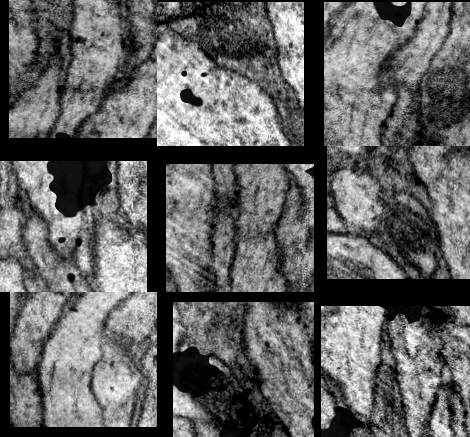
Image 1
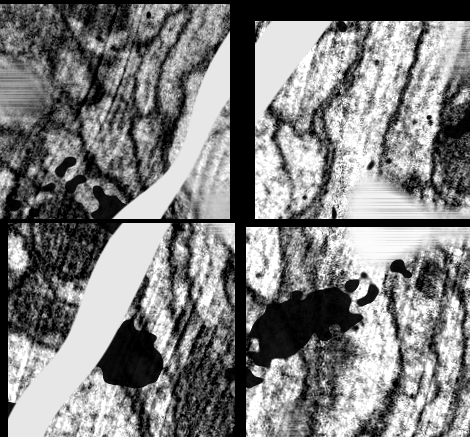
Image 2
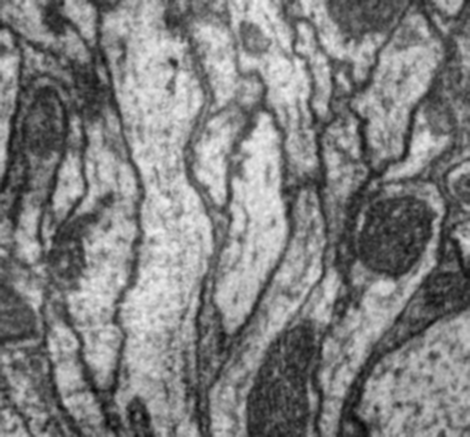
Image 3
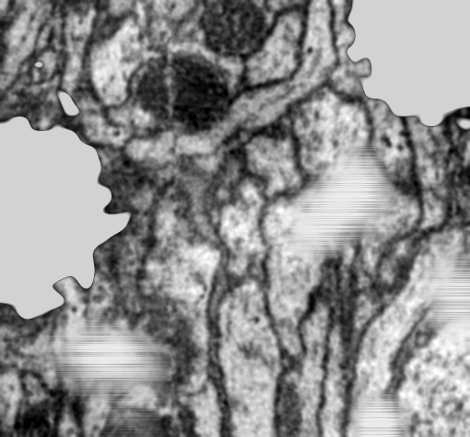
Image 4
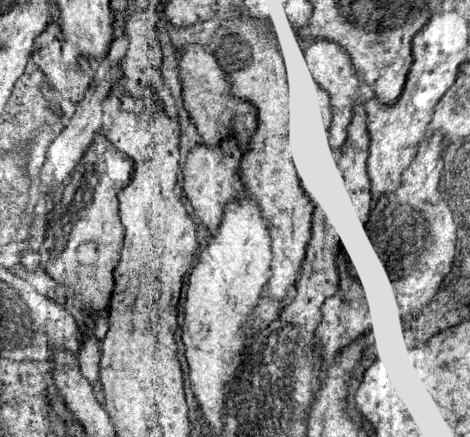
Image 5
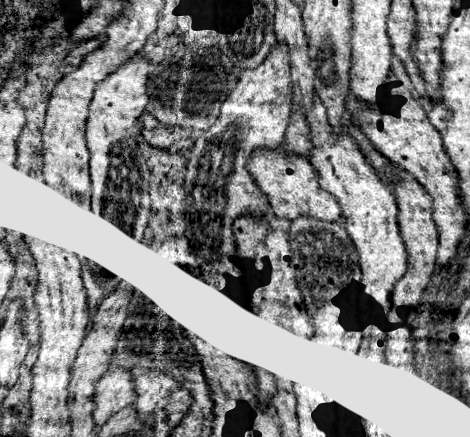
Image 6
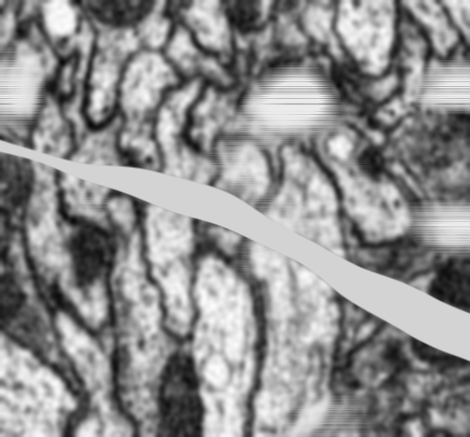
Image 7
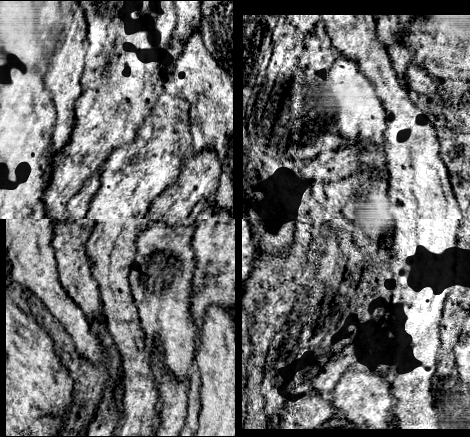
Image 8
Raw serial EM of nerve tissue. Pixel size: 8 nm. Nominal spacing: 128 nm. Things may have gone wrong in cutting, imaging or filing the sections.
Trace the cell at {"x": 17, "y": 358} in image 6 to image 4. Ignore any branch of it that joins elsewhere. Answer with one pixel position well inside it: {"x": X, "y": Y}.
{"x": 8, "y": 383}

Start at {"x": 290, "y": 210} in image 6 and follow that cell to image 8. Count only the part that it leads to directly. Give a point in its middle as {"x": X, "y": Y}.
{"x": 201, "y": 175}

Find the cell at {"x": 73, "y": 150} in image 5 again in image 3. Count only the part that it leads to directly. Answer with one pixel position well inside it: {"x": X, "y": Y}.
{"x": 69, "y": 185}

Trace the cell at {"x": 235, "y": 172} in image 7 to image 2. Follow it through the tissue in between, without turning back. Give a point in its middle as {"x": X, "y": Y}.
{"x": 306, "y": 157}

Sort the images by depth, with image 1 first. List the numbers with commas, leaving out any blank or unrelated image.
1, 2, 3, 5, 7, 4, 8, 6

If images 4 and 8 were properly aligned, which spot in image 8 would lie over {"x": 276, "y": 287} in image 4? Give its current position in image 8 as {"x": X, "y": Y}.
{"x": 185, "y": 286}

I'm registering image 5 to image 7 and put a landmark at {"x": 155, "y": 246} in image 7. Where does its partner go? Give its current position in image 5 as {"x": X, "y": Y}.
{"x": 302, "y": 241}

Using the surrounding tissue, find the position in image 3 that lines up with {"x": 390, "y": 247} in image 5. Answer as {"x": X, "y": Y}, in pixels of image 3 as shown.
{"x": 388, "y": 239}

